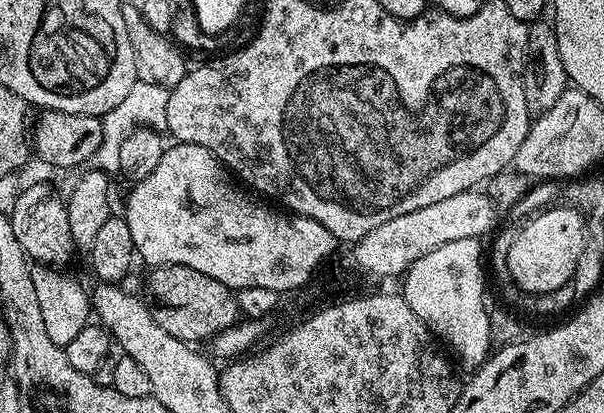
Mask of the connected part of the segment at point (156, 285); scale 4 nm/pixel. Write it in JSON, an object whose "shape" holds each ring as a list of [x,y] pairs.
{"shape":[[[158,265],[154,267],[149,278],[149,292],[154,299],[152,302],[155,321],[161,326],[163,330],[168,331],[179,341],[185,341],[190,344],[199,344],[211,339],[221,330],[227,329],[229,326],[238,323],[240,317],[238,297],[236,293],[218,282],[215,278],[209,278],[208,275],[201,273],[199,270],[194,270],[192,267],[181,266],[167,266]]]}

